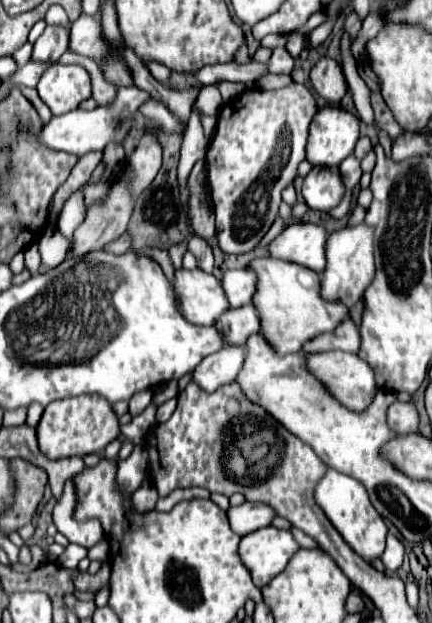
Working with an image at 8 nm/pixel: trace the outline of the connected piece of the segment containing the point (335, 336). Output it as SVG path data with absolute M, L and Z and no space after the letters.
M344 320L336 332L328 332L304 344L306 354L320 354L328 350L344 350L344 352L358 352L360 350L360 330L352 320Z

